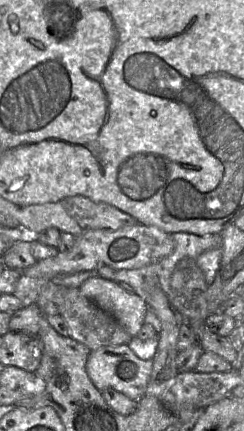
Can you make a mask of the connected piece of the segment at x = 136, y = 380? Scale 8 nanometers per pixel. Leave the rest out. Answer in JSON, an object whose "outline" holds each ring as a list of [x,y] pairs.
{"outline":[[[128,345],[104,346],[90,352],[86,372],[99,391],[115,390],[138,402],[146,394],[152,374],[152,361],[137,357]]]}

